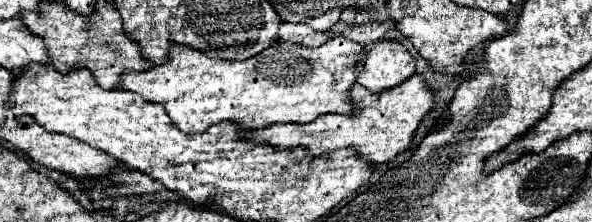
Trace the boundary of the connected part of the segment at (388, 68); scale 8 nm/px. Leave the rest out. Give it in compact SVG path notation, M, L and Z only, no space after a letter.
M397 41L377 43L365 61L357 83L371 93L383 93L415 75L415 61Z

